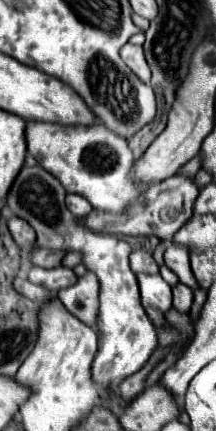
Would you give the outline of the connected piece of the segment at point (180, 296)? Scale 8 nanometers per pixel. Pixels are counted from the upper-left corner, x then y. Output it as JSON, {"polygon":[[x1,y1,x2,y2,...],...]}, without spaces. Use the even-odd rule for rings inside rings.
{"polygon":[[178,283,174,287,174,309,188,315,190,313,190,307,192,307,192,289]]}

